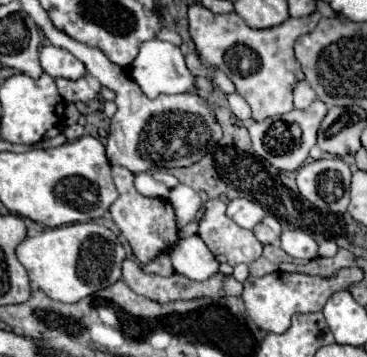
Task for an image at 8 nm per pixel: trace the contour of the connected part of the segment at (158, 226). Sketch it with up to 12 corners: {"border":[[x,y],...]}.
{"border":[[113,166],[109,208],[143,266],[179,242],[173,206]]}

